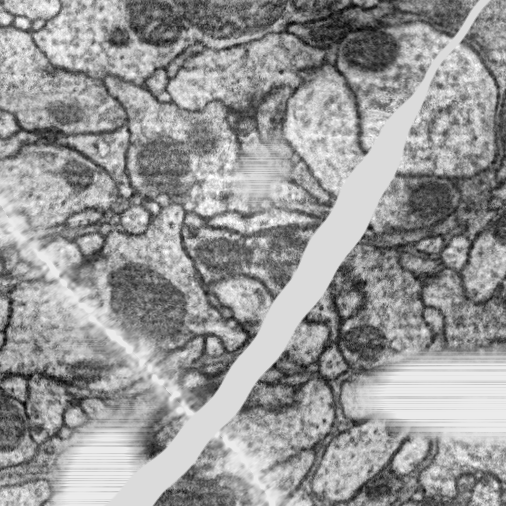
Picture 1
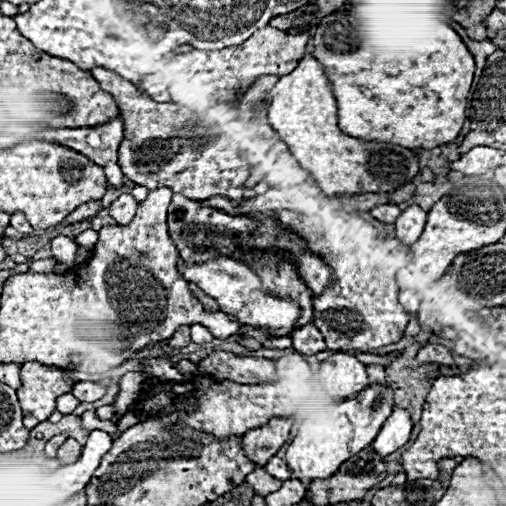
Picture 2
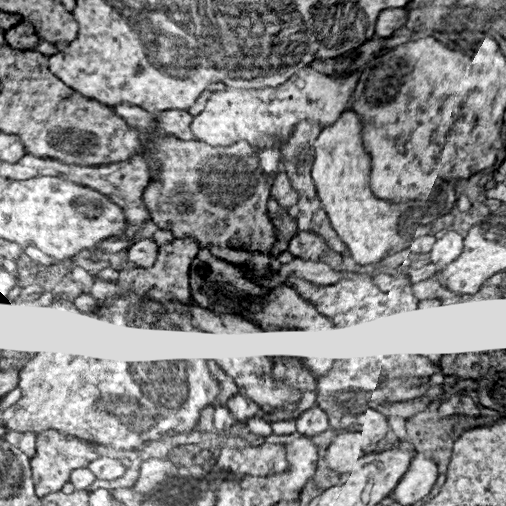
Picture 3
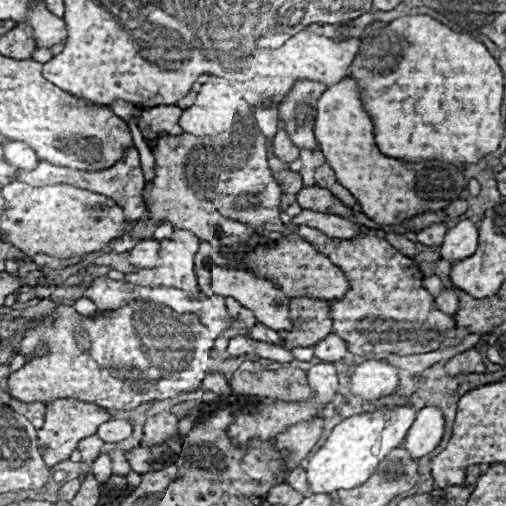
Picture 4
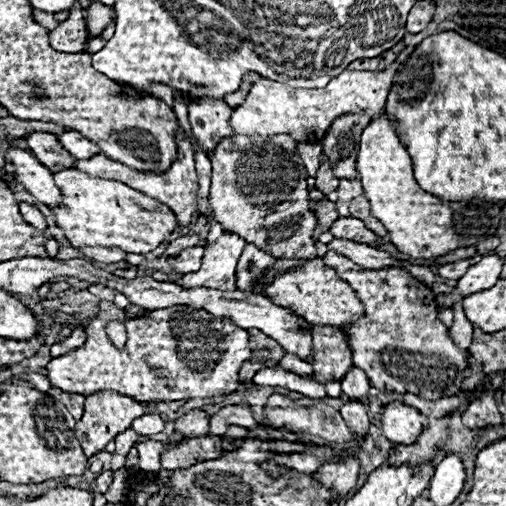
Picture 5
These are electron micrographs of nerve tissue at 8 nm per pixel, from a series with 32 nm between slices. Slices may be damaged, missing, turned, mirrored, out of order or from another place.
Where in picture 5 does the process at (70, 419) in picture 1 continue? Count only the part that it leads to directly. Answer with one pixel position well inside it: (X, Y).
(124, 443)

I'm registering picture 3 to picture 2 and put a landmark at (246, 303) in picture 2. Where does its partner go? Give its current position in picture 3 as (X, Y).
(260, 385)

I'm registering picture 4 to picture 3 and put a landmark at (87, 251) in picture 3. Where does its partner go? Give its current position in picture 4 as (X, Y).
(92, 253)

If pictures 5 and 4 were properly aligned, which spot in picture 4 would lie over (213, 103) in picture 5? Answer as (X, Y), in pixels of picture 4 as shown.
(164, 109)

